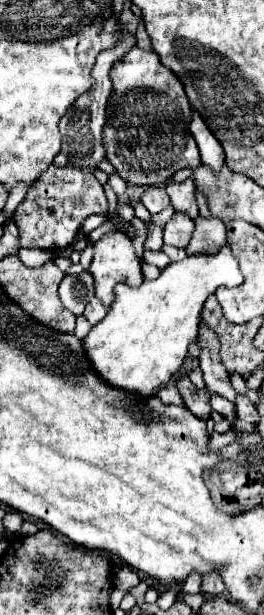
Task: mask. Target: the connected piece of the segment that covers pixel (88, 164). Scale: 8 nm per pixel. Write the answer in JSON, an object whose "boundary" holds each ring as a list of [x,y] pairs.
{"boundary":[[[122,28],[124,36],[120,40],[120,44],[116,44],[112,50],[104,50],[94,64],[92,76],[96,80],[96,84],[92,86],[92,92],[86,92],[84,96],[80,96],[80,100],[76,100],[76,104],[72,104],[72,108],[68,108],[66,116],[60,120],[60,134],[62,134],[62,152],[68,154],[68,162],[74,168],[88,168],[88,170],[96,170],[98,164],[102,160],[106,160],[106,150],[102,144],[102,128],[106,122],[106,102],[108,96],[112,92],[112,82],[110,82],[110,68],[116,60],[120,60],[120,56],[124,56],[132,46],[136,46],[136,38],[126,32]]]}

